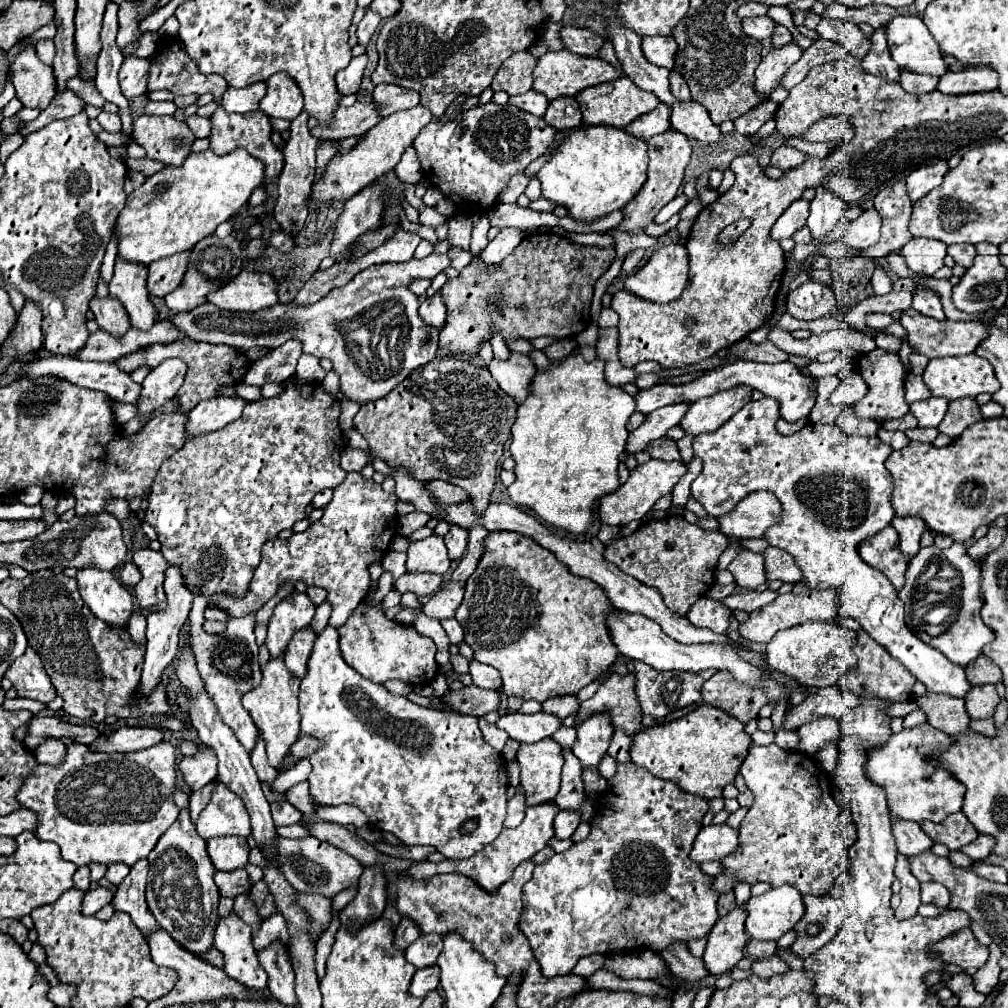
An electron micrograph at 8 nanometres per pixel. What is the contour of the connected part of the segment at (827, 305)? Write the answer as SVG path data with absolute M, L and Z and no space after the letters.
M806 281L788 293L788 313L796 319L820 319L836 311L836 295L830 285Z

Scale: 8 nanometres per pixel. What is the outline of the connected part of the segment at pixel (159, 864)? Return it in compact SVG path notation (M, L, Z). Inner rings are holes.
M188 809L180 811L176 823L160 837L160 843L148 855L150 873L146 885L146 903L160 921L162 929L176 939L184 949L202 955L212 947L212 935L218 923L220 893L214 883L214 867L208 859L206 841L196 833L196 825L188 817ZM180 865L180 867L178 867ZM178 873L182 877L178 877Z

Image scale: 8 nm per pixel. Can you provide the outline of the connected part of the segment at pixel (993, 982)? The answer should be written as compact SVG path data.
M992 943L992 945L990 945L990 957L988 957L986 965L980 967L980 969L976 971L976 975L972 977L976 991L980 991L980 993L984 993L984 995L992 993L992 989L998 985L998 975L1000 975L998 951L996 951L996 945Z

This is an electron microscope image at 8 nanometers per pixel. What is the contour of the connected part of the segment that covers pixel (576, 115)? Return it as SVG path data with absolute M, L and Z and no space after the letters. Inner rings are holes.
M560 97L550 101L544 121L558 131L572 131L582 125L582 113L574 97Z

